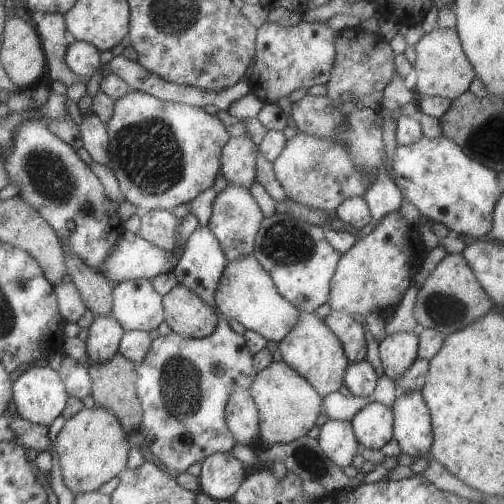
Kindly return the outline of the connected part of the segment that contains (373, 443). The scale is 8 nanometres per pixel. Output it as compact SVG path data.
M379 401L362 405L350 422L361 448L381 449L394 436L392 409Z

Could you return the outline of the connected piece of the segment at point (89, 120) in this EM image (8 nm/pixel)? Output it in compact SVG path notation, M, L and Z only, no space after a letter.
M94 112L86 118L84 116L82 115L83 121L79 126L84 147L94 161L109 167L110 137L107 124L104 124Z

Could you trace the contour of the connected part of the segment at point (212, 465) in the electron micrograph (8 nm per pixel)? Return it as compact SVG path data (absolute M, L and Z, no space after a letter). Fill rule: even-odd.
M214 453L201 462L201 492L215 501L230 500L246 478L246 464L232 453Z

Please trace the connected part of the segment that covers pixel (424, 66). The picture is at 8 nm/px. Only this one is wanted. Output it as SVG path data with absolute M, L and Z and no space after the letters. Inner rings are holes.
M438 28L425 34L420 42L415 44L417 54L415 70L417 74L417 89L420 94L429 97L444 97L453 101L470 88L476 73L468 60L457 30Z

